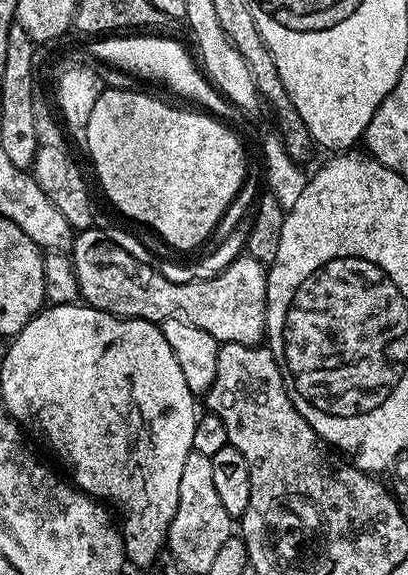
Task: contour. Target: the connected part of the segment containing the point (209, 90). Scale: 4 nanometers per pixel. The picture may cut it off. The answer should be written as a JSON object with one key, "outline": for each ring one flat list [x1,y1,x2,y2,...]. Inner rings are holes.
{"outline":[[123,33,120,35,105,35,96,38,88,52,90,56,104,66,111,65,121,71,131,73,143,79,163,81,164,85,179,97,195,104,210,116,227,123,235,123,242,118,242,113,231,101,219,92,210,82,210,78,198,65,194,54,179,41,150,33]]}

